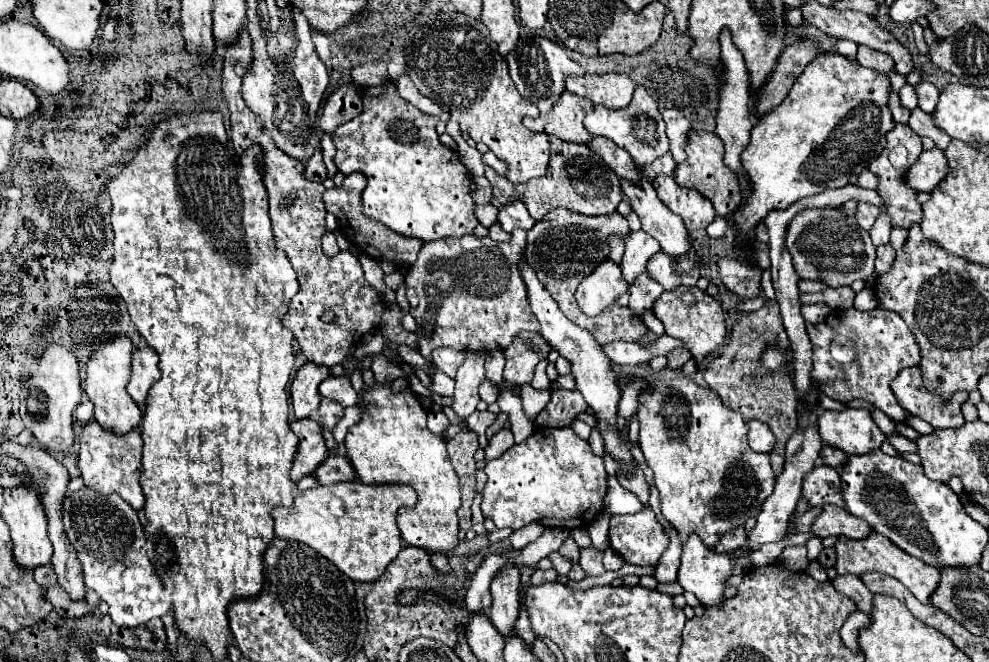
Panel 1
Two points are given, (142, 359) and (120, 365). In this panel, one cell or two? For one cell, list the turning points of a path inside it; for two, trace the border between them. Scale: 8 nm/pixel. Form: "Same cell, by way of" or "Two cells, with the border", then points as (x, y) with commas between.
Two cells, with the border (134, 349), (131, 358), (131, 377), (127, 382), (127, 392), (139, 405)

